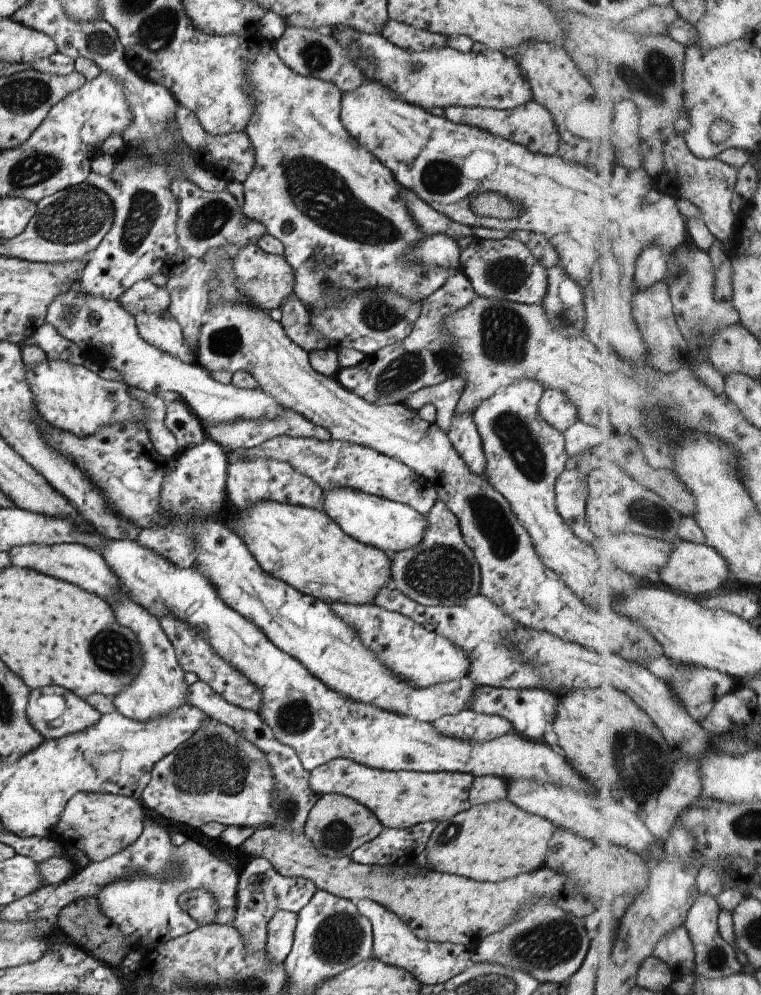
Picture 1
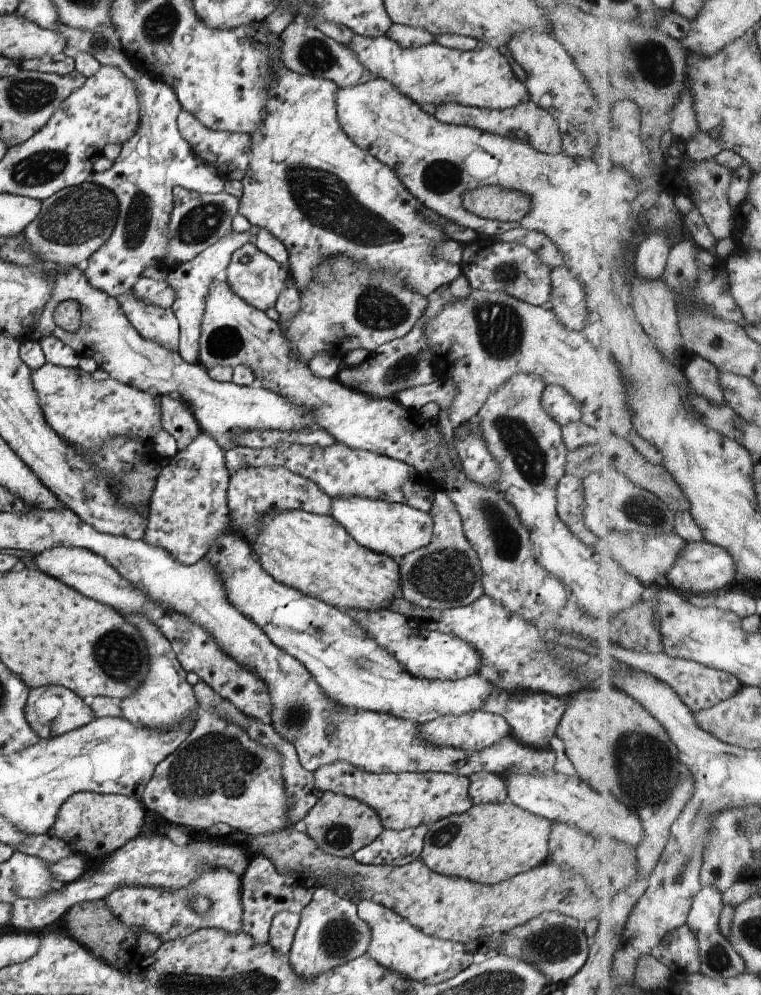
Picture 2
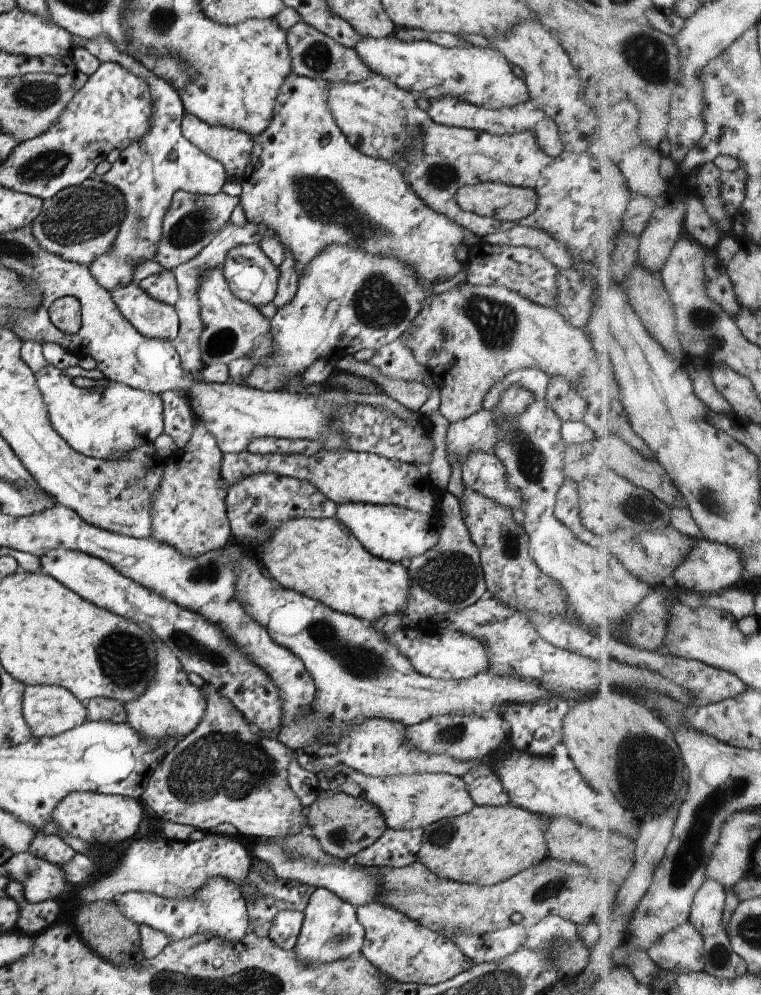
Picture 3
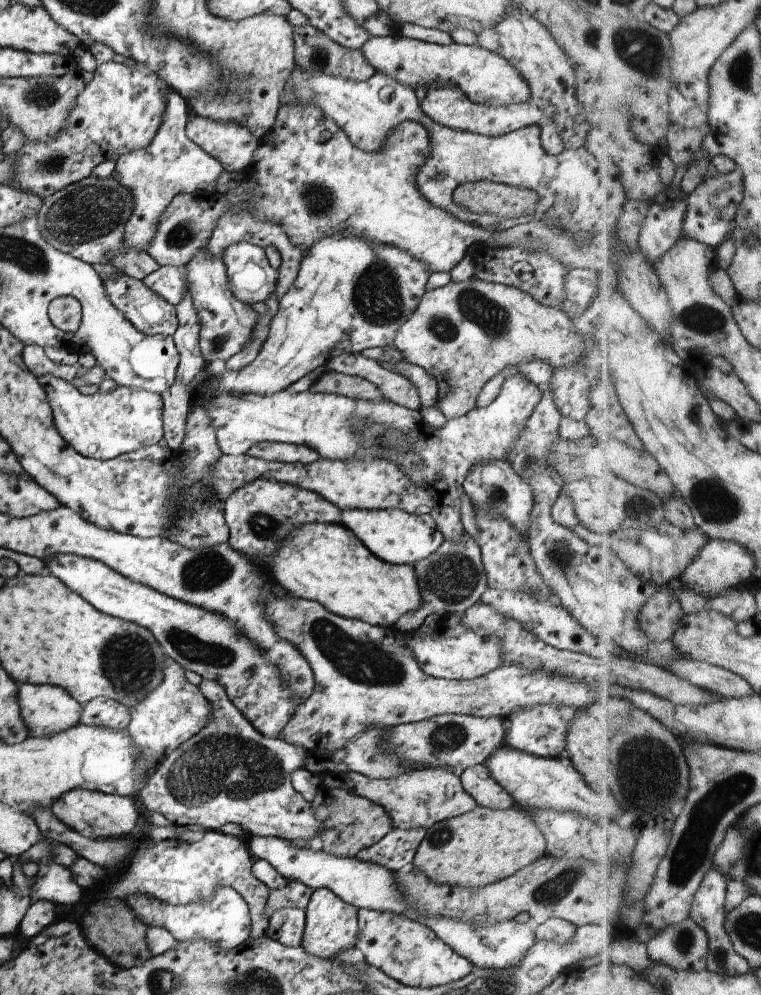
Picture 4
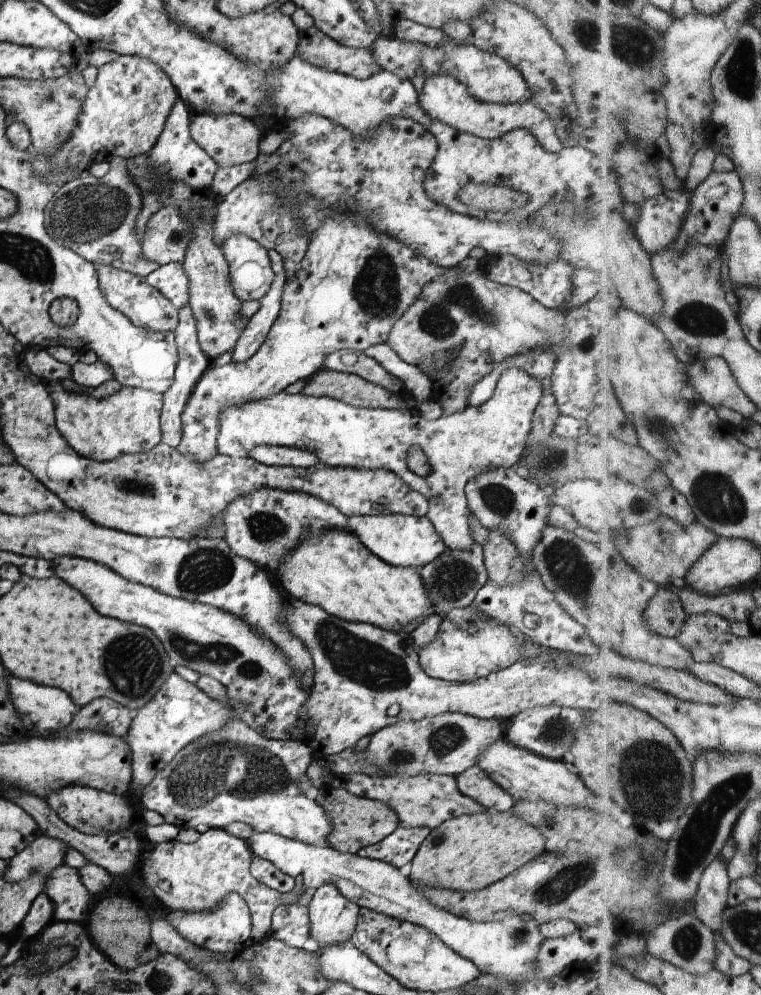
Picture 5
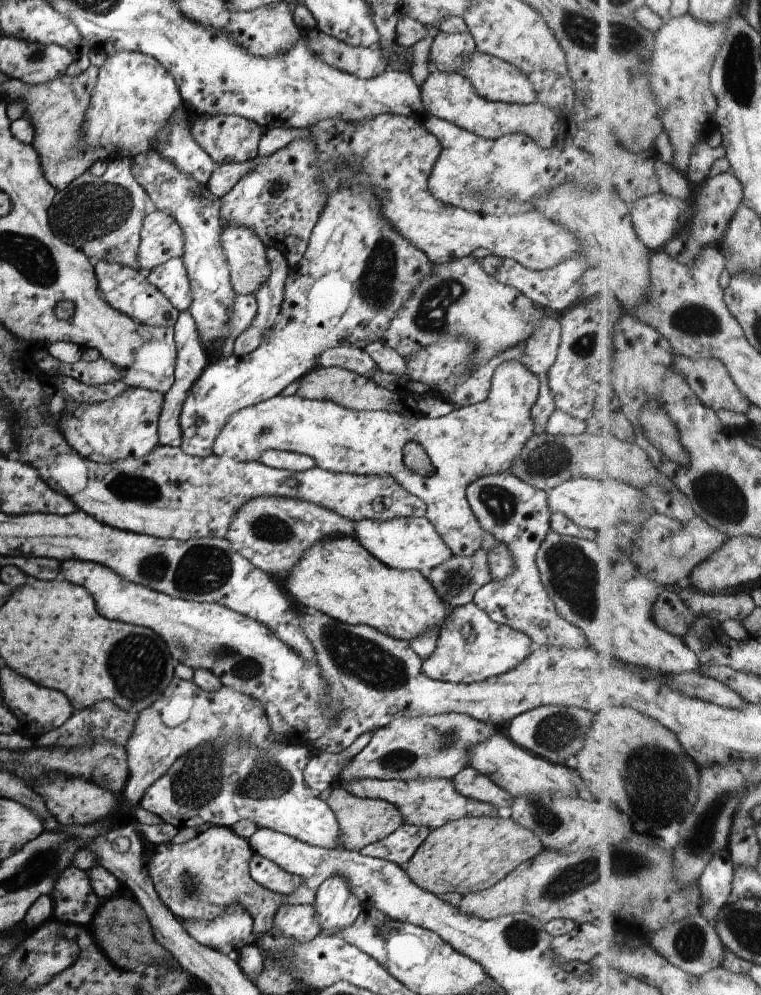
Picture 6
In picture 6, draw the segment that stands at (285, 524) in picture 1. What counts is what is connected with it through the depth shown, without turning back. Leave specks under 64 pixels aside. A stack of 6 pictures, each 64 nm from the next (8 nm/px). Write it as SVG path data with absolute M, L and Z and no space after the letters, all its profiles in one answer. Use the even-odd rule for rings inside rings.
M334 537L322 540L314 544L303 556L302 559L298 558L298 565L291 571L289 578L283 584L288 589L288 595L294 600L295 604L301 608L315 609L322 612L325 616L336 620L337 623L346 625L363 625L374 628L376 631L382 632L382 635L387 635L400 641L411 641L418 638L422 632L428 632L432 628L442 628L446 618L450 616L450 611L446 608L444 600L436 594L436 590L432 588L432 584L426 580L426 577L418 570L412 571L398 571L379 562L374 556L371 556L353 537Z

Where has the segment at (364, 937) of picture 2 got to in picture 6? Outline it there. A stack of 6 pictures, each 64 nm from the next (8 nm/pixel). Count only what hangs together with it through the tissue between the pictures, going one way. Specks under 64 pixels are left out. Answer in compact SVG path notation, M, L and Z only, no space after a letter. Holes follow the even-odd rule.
M341 875L328 877L315 893L316 900L312 905L317 913L321 932L328 930L330 935L338 935L365 912L360 900L352 894L349 882Z

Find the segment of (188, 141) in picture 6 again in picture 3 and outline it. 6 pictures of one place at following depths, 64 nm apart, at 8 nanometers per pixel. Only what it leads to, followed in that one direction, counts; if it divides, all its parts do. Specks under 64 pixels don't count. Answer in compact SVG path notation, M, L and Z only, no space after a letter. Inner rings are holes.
M72 34L72 44L86 48L101 63L119 64L130 74L146 80L146 84L150 86L150 96L154 104L152 116L150 116L150 130L146 132L146 136L142 136L142 140L124 148L119 158L111 164L110 170L99 177L104 184L110 184L118 192L122 192L122 198L126 202L126 214L120 222L120 228L110 252L98 256L92 264L88 265L94 280L104 290L112 292L114 288L126 286L134 281L134 268L138 262L155 260L158 242L162 238L164 216L169 211L176 191L184 189L198 194L216 194L222 190L228 178L220 162L206 156L182 134L180 124L186 112L178 91L170 86L169 81L148 70L130 54L120 52L106 34L94 36L90 40L84 40Z

